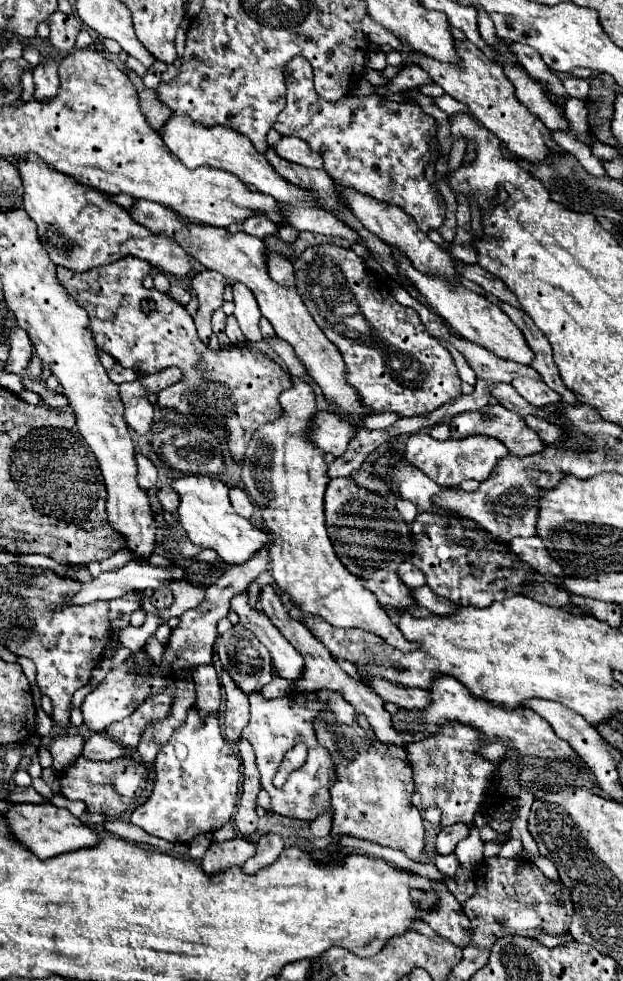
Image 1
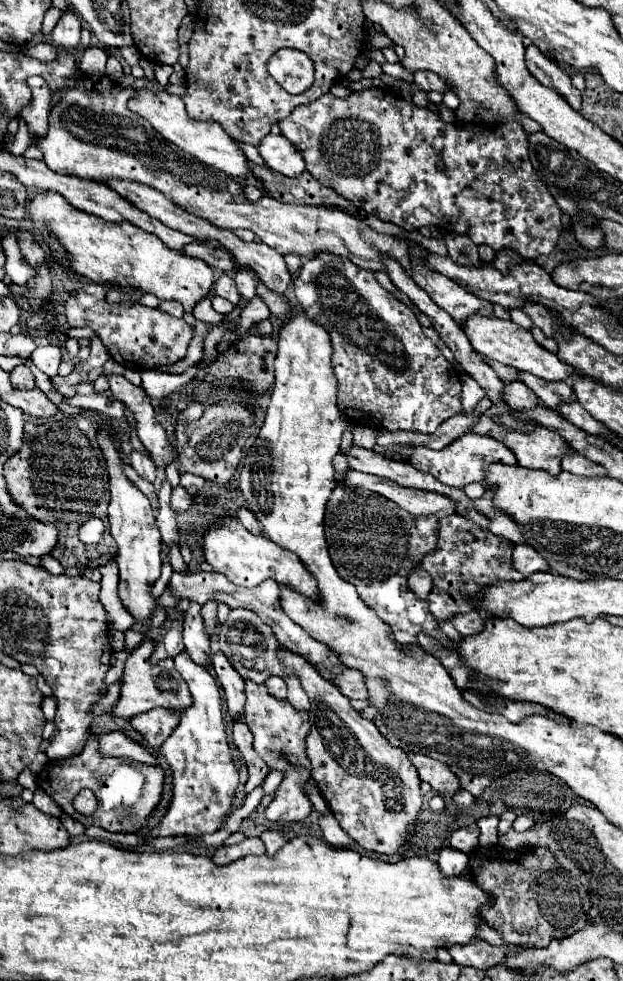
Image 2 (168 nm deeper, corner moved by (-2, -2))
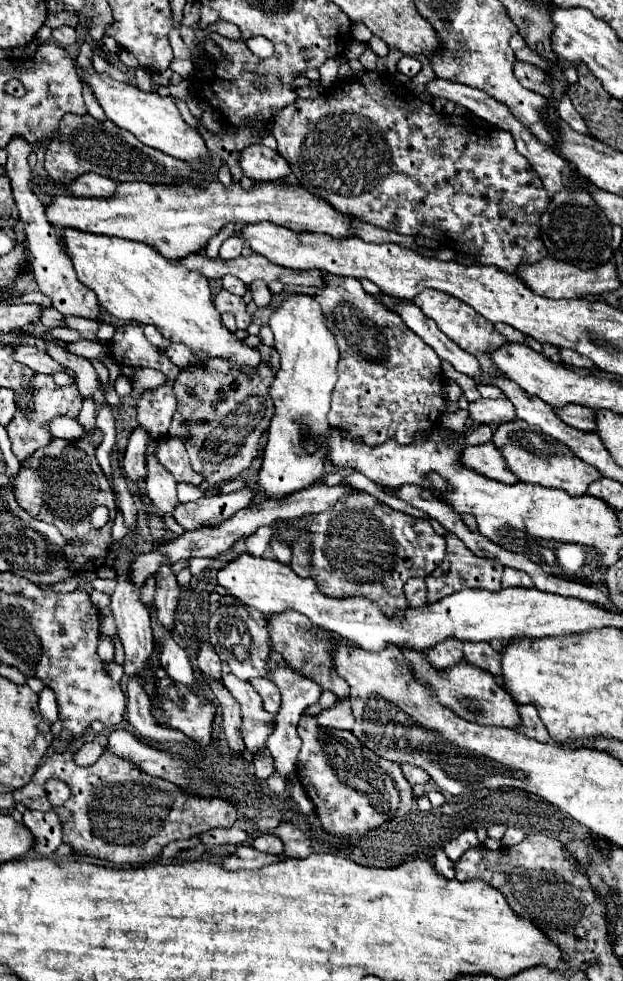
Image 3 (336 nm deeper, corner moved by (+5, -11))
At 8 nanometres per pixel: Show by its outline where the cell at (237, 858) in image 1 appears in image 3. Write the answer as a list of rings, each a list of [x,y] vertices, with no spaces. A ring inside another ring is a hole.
[[[239,846],[235,850],[235,854],[227,856],[223,860],[223,868],[227,870],[239,870],[239,868],[247,868],[247,870],[257,870],[261,866],[267,866],[271,862],[281,862],[287,860],[287,856],[275,856],[275,854],[267,854],[267,852],[259,852],[253,846]]]

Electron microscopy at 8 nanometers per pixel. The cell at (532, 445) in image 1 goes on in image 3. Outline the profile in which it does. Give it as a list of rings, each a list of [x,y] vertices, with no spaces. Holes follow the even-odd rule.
[[[511,420],[501,424],[495,430],[493,440],[495,440],[495,446],[503,452],[509,470],[521,482],[531,482],[531,484],[539,484],[547,488],[559,488],[559,490],[565,490],[569,496],[583,496],[587,494],[589,484],[601,478],[601,472],[595,466],[585,464],[565,444],[543,434],[539,428],[535,430],[529,428],[529,424],[523,420]]]

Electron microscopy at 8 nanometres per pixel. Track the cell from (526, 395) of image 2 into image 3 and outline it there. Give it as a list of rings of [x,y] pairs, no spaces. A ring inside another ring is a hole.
[[[499,398],[499,400],[477,400],[471,402],[469,408],[469,418],[477,424],[503,424],[503,422],[511,422],[515,420],[515,406],[507,400],[507,398]]]

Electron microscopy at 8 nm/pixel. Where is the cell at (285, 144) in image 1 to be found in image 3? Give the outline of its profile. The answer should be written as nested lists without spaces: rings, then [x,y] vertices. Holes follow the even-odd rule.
[[[253,144],[253,146],[243,148],[239,156],[239,166],[247,178],[257,180],[257,182],[277,180],[291,174],[287,160],[283,160],[279,152],[263,144]]]

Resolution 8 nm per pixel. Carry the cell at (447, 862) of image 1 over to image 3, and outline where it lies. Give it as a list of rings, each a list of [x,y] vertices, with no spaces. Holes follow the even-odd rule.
[[[439,850],[435,854],[435,868],[445,876],[445,878],[455,878],[455,870],[453,870],[453,862],[447,858],[447,854],[443,850]]]

